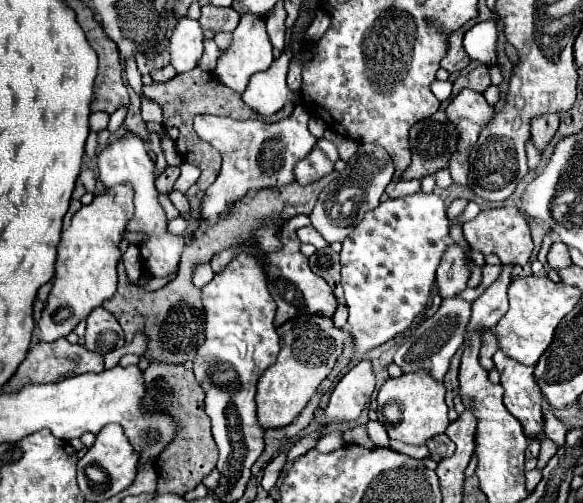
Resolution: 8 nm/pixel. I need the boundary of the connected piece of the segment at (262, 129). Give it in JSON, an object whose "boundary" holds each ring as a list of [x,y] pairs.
{"boundary":[[[294,106],[294,112],[274,124],[262,122],[262,120],[232,120],[226,116],[198,116],[194,118],[194,130],[196,134],[206,140],[212,148],[216,148],[222,154],[222,170],[216,178],[216,182],[206,190],[202,204],[200,204],[200,214],[208,224],[216,224],[220,220],[220,216],[230,210],[230,206],[234,206],[236,200],[244,198],[250,190],[260,190],[260,188],[282,188],[286,184],[294,182],[294,166],[298,164],[298,160],[306,158],[310,154],[310,150],[316,146],[316,138],[308,132],[308,110],[304,106]]]}

